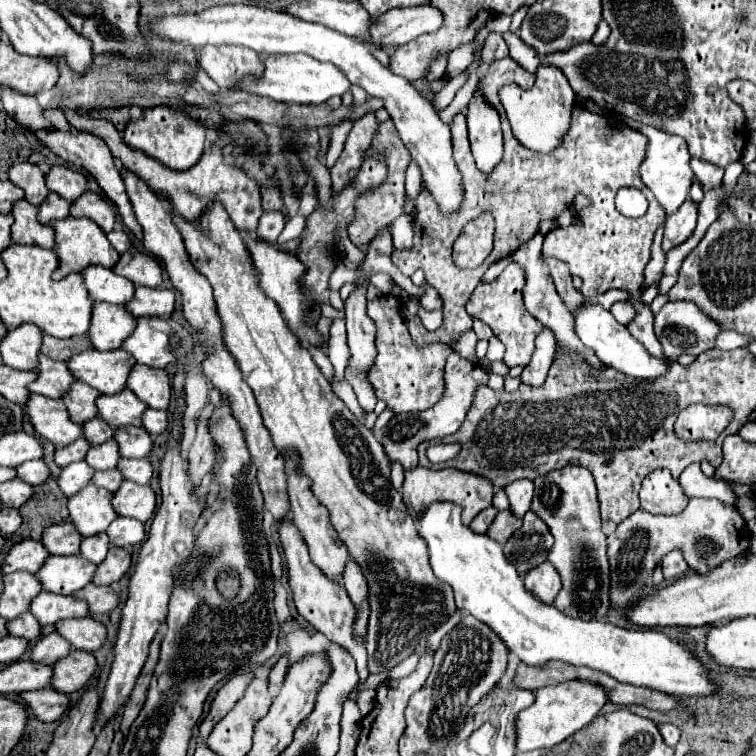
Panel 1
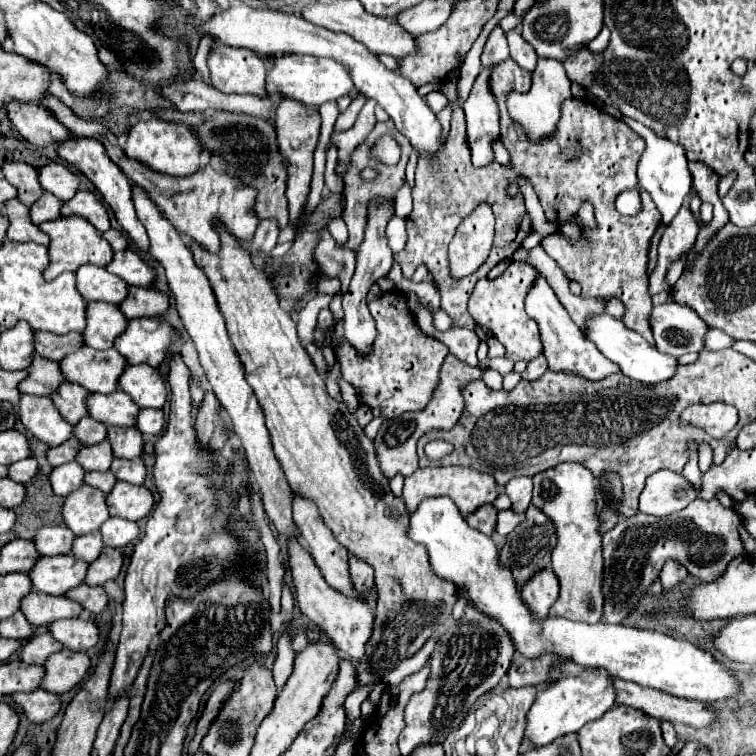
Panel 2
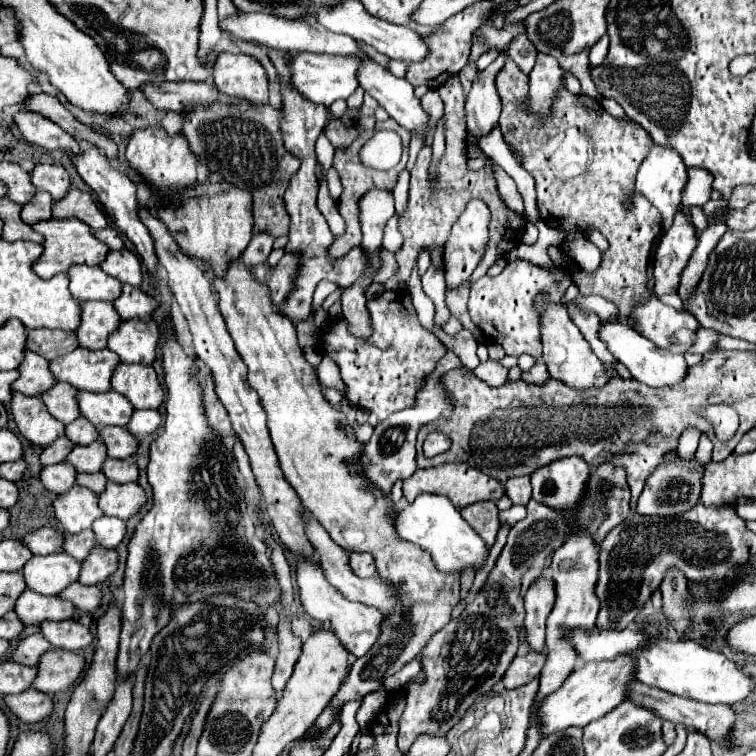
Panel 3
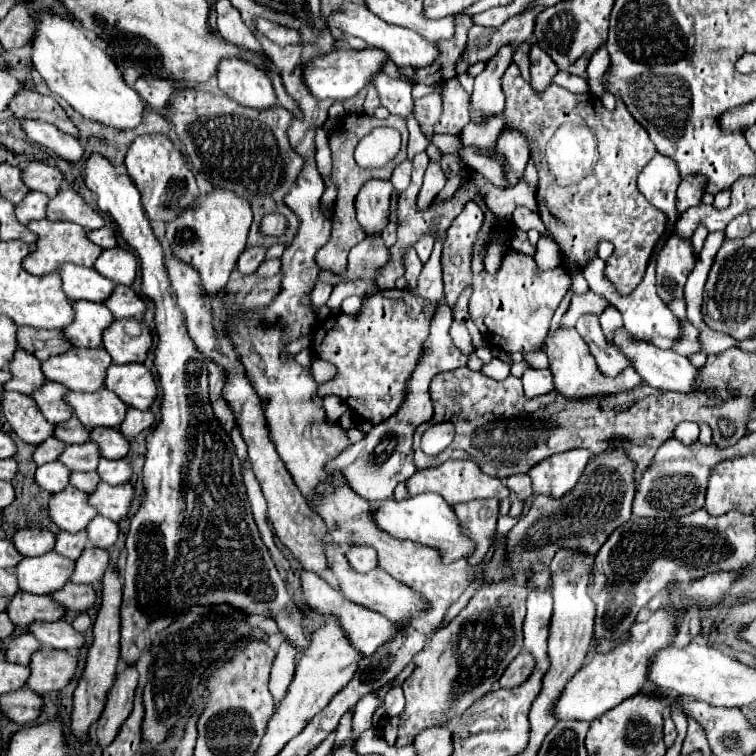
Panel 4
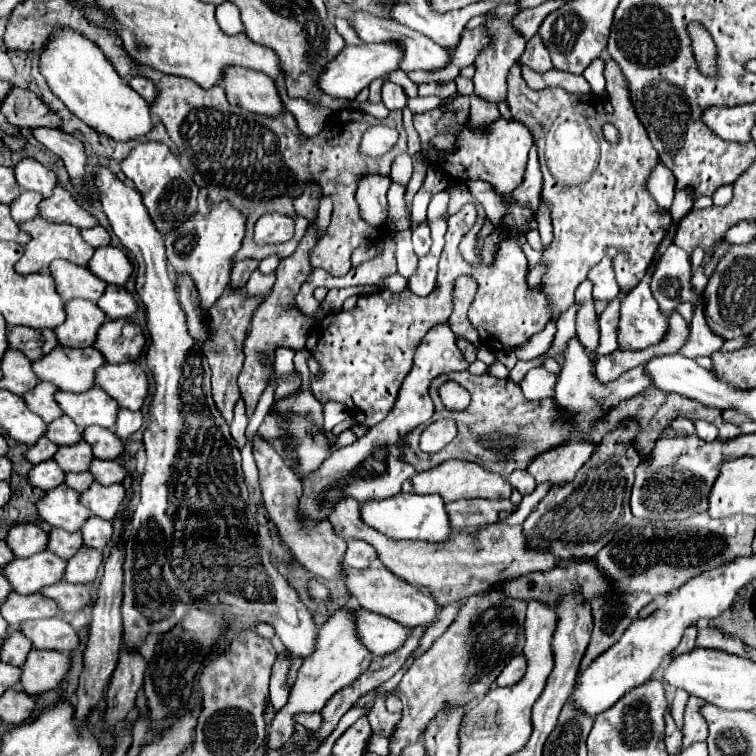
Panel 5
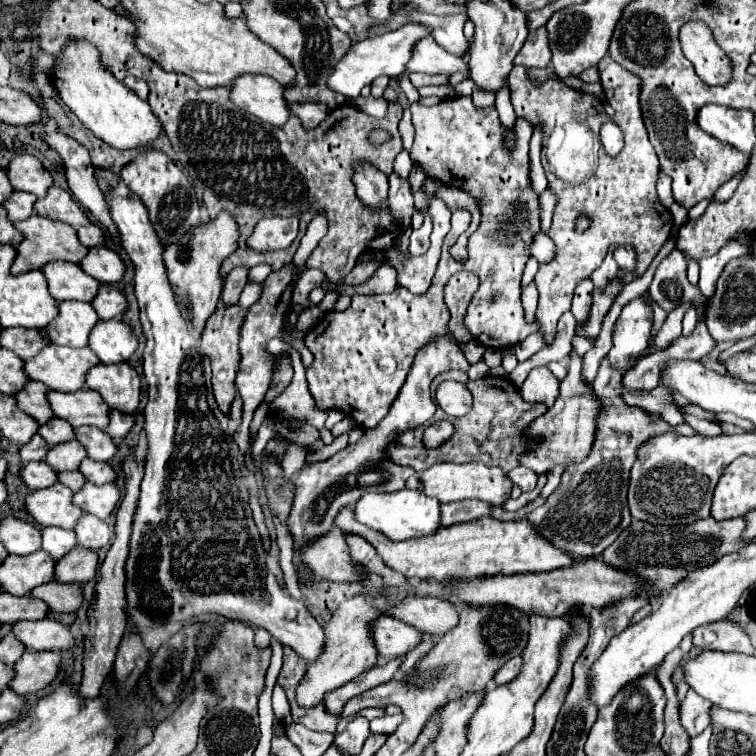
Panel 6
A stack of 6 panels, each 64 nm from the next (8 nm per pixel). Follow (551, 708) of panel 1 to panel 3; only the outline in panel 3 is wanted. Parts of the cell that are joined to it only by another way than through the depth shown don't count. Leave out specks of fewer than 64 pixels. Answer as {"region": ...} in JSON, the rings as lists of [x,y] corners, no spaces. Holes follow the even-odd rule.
{"region":[[[620,656],[620,660],[610,662],[592,662],[578,666],[568,680],[538,708],[542,734],[552,734],[560,728],[568,726],[586,726],[592,720],[602,718],[610,710],[614,710],[620,702],[624,702],[624,684],[632,684],[632,660],[628,656]]]}

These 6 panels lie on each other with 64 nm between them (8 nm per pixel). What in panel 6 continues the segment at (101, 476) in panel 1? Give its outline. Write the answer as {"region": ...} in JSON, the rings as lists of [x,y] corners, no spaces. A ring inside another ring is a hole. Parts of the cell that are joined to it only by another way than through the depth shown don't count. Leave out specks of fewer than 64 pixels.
{"region":[[[58,472],[58,482],[72,488],[72,492],[76,492],[84,484],[84,478],[80,472]]]}

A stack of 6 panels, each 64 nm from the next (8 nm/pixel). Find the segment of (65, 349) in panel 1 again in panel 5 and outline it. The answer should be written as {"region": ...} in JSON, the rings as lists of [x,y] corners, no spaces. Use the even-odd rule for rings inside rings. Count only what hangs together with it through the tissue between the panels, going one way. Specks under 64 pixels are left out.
{"region":[[[14,326],[8,328],[8,344],[10,348],[18,348],[20,352],[26,352],[26,356],[34,362],[42,356],[46,356],[54,346],[58,346],[58,340],[52,330],[42,328],[28,328],[28,326]]]}

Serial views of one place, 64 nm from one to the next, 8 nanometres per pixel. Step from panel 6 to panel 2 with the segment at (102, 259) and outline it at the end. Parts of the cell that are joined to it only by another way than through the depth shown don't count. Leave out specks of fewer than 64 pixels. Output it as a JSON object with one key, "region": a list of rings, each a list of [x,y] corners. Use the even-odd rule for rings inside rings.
{"region":[[[128,248],[114,252],[112,262],[106,266],[106,270],[120,276],[130,286],[150,286],[154,280],[154,270]]]}

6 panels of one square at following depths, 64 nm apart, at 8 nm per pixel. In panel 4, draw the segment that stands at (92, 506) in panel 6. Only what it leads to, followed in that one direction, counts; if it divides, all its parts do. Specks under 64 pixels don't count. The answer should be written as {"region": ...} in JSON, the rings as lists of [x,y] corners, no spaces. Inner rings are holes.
{"region":[[[100,482],[92,494],[88,494],[88,502],[96,508],[96,512],[108,520],[120,520],[126,516],[130,502],[132,502],[134,488],[130,484],[110,486],[106,482]]]}

